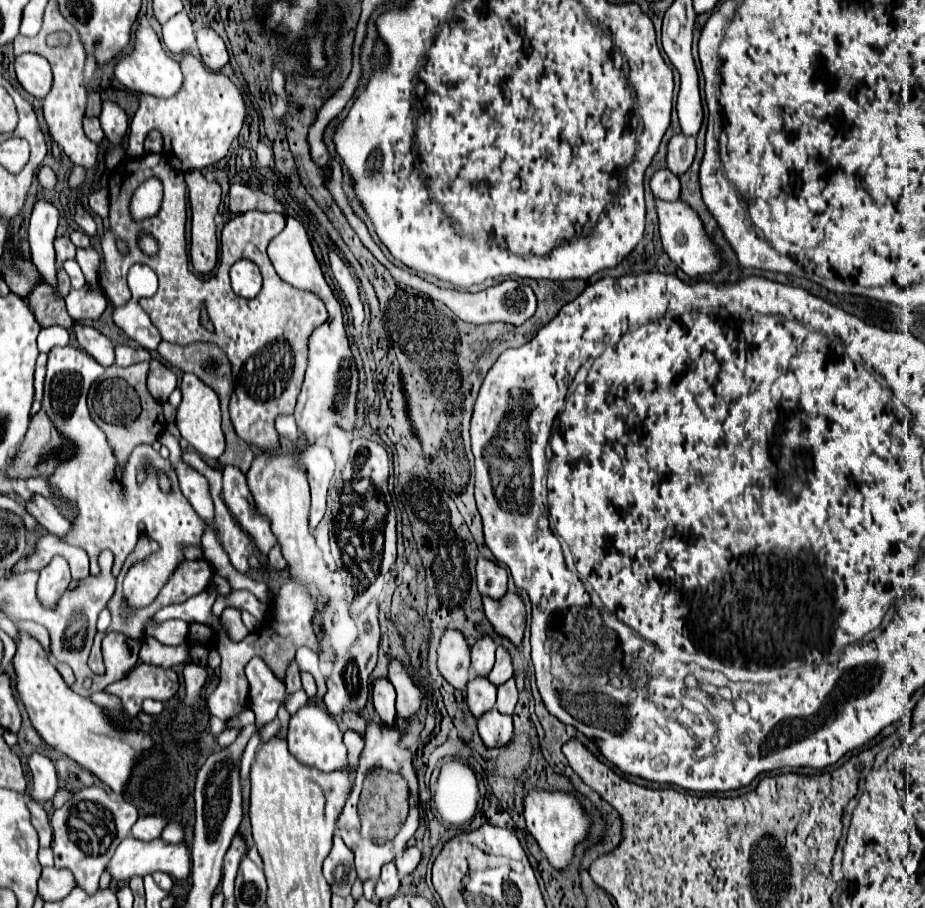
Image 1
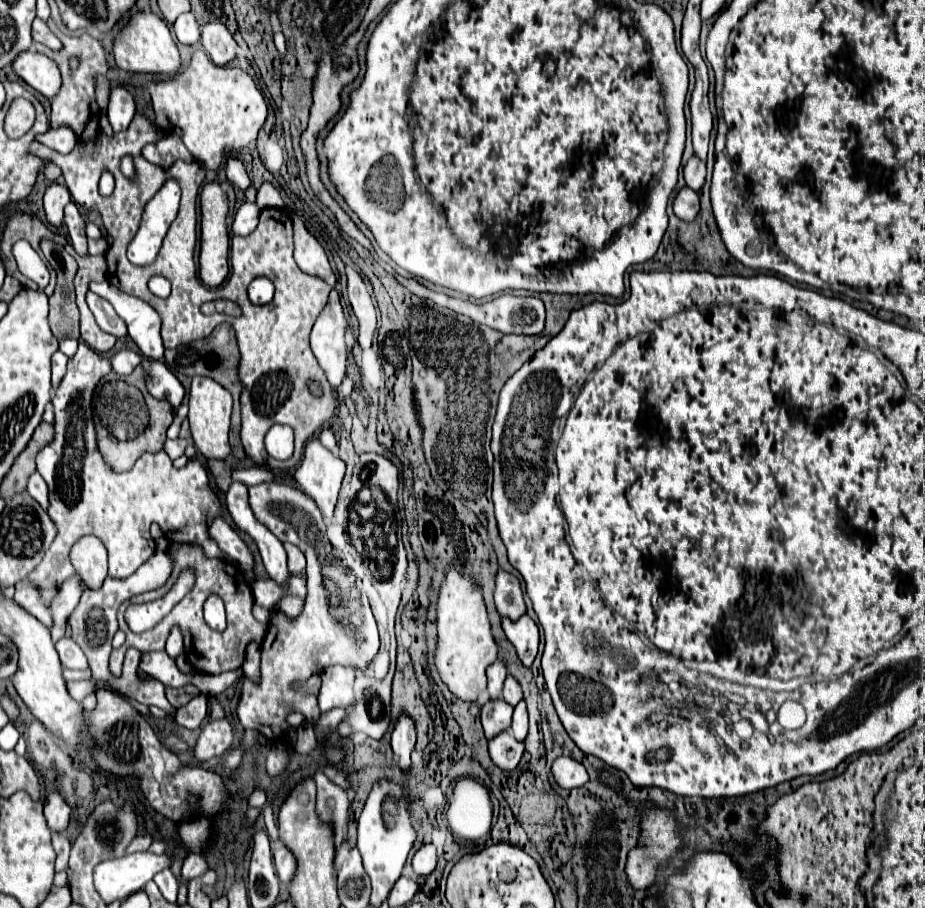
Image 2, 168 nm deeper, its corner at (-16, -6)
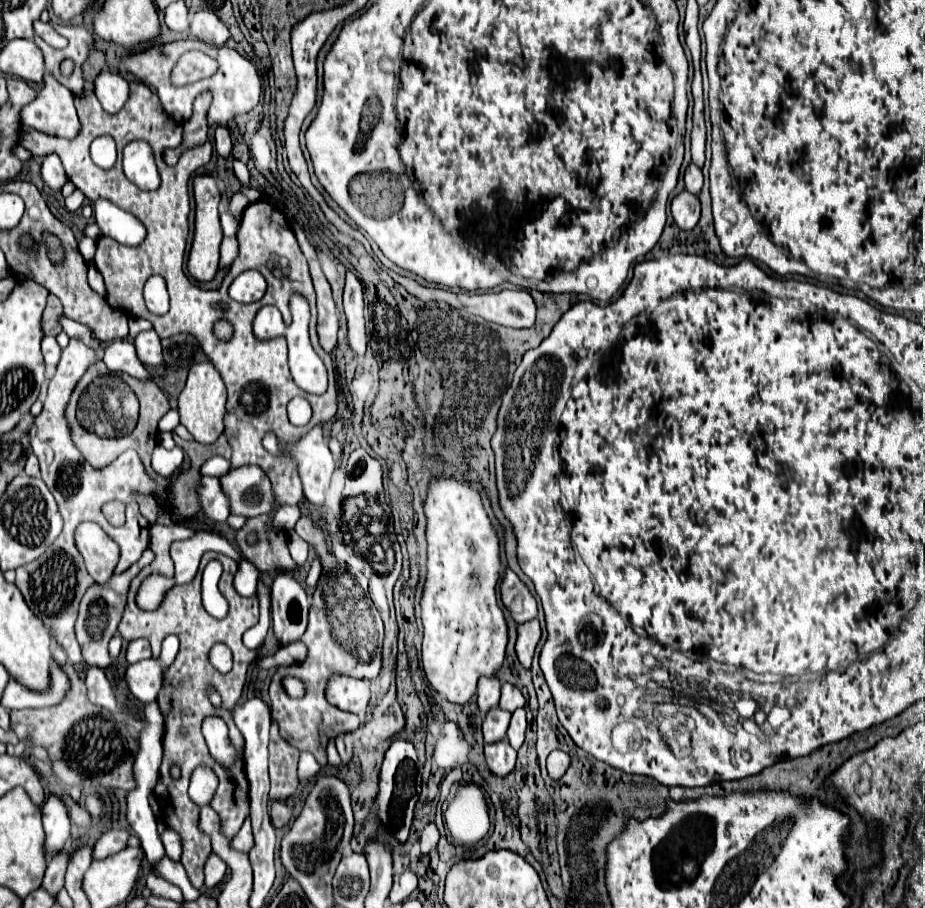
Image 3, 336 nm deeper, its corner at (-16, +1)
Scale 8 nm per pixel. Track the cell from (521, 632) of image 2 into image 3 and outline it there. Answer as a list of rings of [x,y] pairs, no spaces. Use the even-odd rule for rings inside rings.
[[[534,619],[532,623],[522,623],[518,625],[518,641],[516,641],[516,655],[520,659],[520,663],[530,669],[530,663],[532,663],[532,657],[534,657],[534,651],[536,651],[536,645],[542,637],[542,629],[540,629],[540,623],[538,619]]]

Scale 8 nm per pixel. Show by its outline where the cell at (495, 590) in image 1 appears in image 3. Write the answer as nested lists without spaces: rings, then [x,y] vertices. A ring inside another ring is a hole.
[[[510,569],[506,571],[506,577],[500,585],[500,593],[502,593],[502,603],[506,605],[506,609],[510,611],[516,623],[532,621],[538,615],[536,599],[532,597],[528,587],[518,579],[514,571]]]

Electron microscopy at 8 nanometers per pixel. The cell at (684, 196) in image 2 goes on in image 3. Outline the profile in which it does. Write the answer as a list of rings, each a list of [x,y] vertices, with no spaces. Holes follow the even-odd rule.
[[[682,191],[678,193],[674,199],[672,199],[672,217],[674,217],[674,223],[684,229],[684,231],[690,231],[692,227],[696,227],[698,219],[700,219],[700,201],[696,195],[688,193],[688,191]]]

